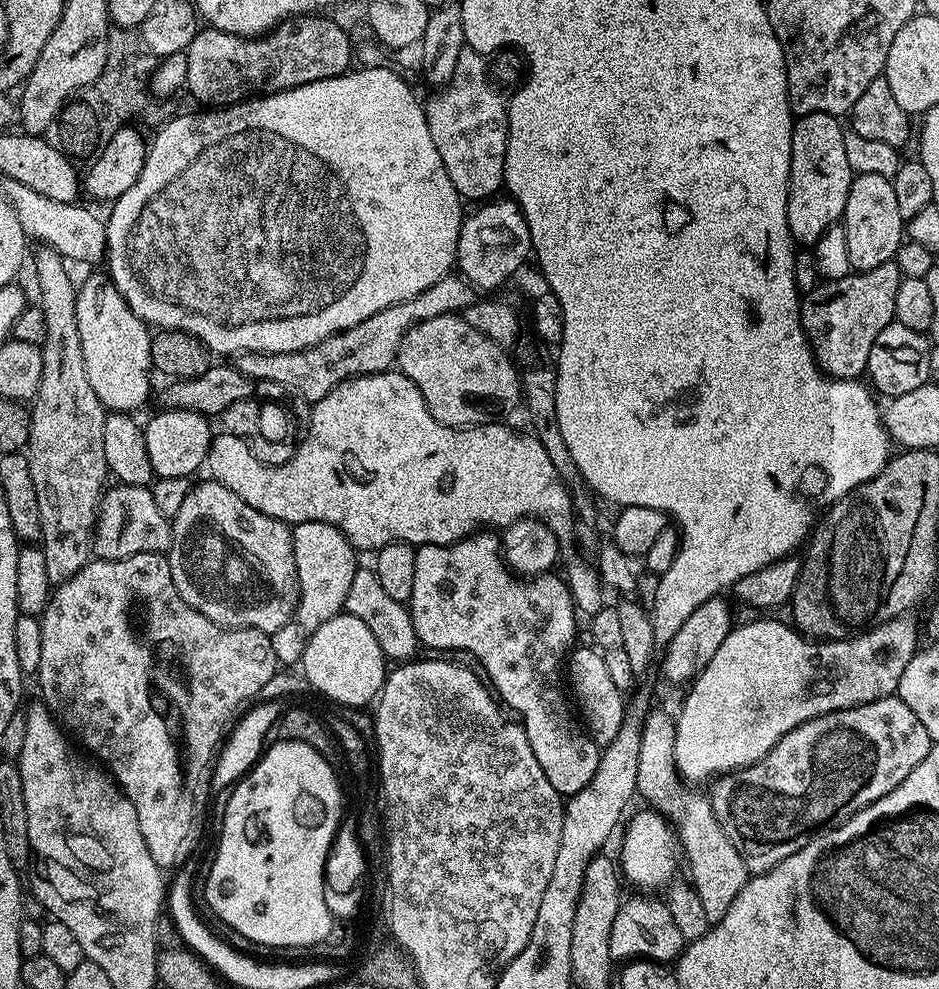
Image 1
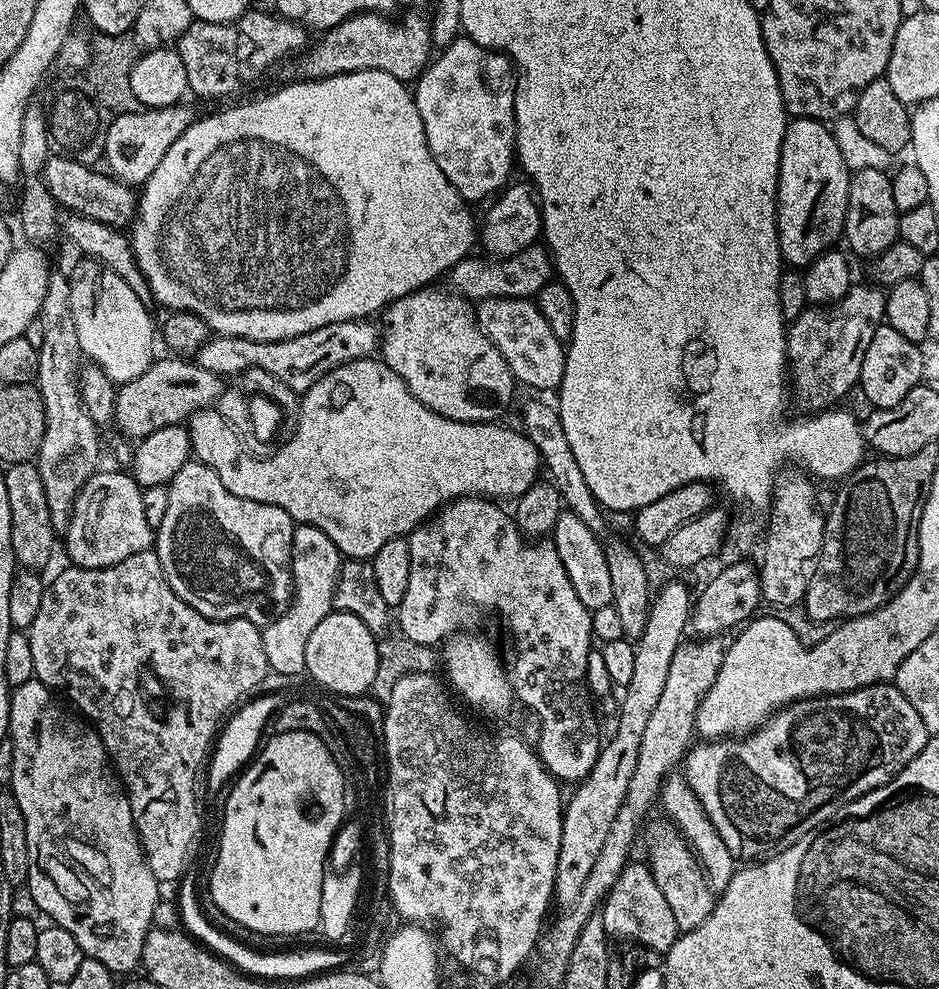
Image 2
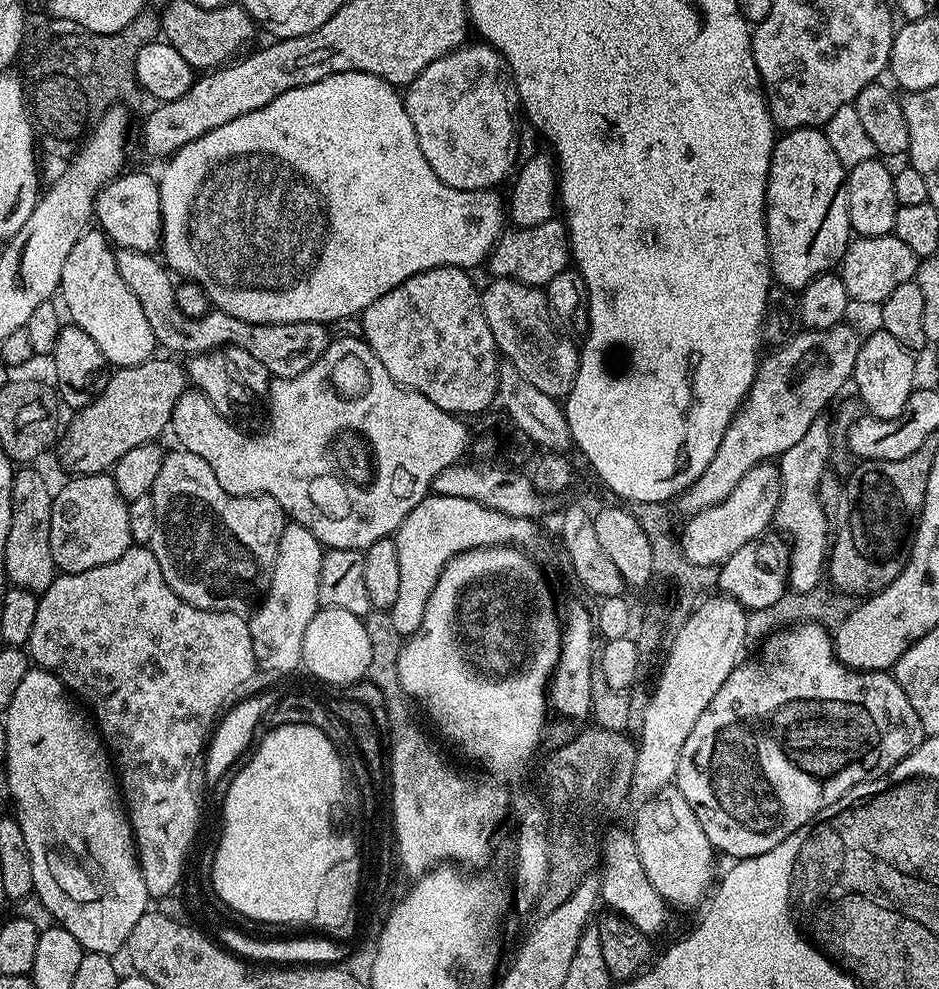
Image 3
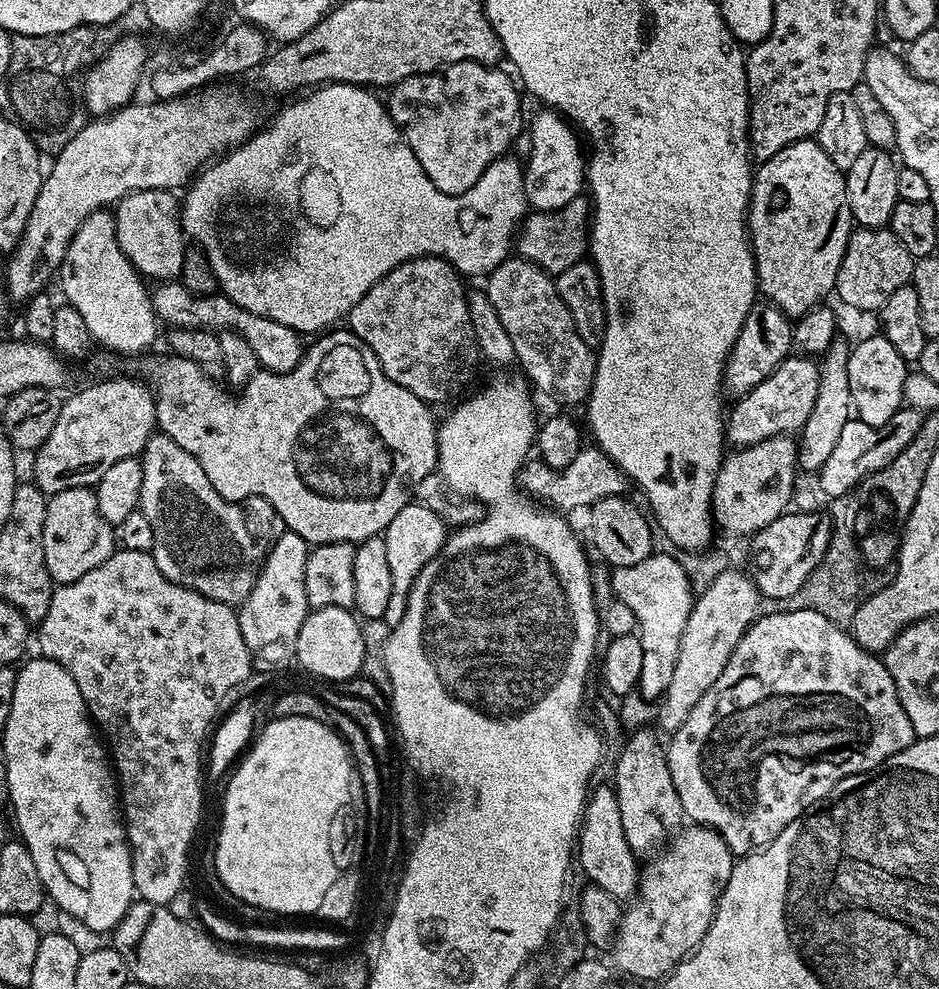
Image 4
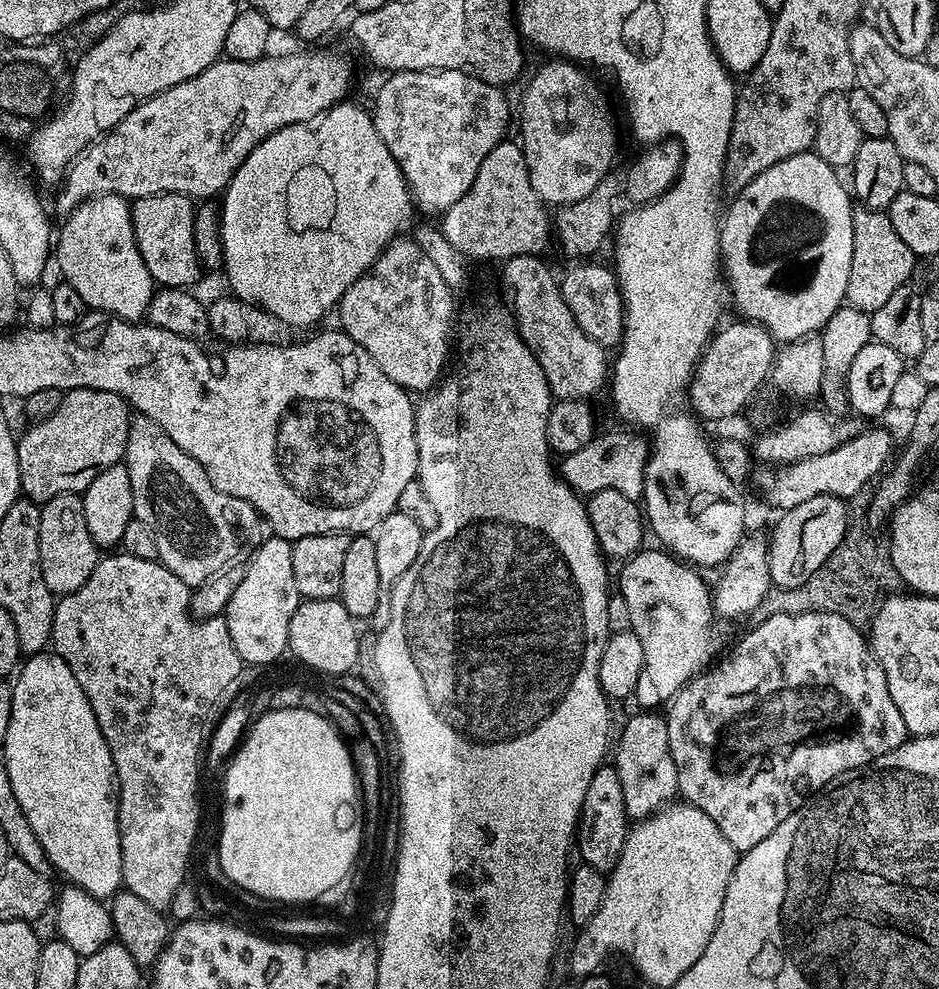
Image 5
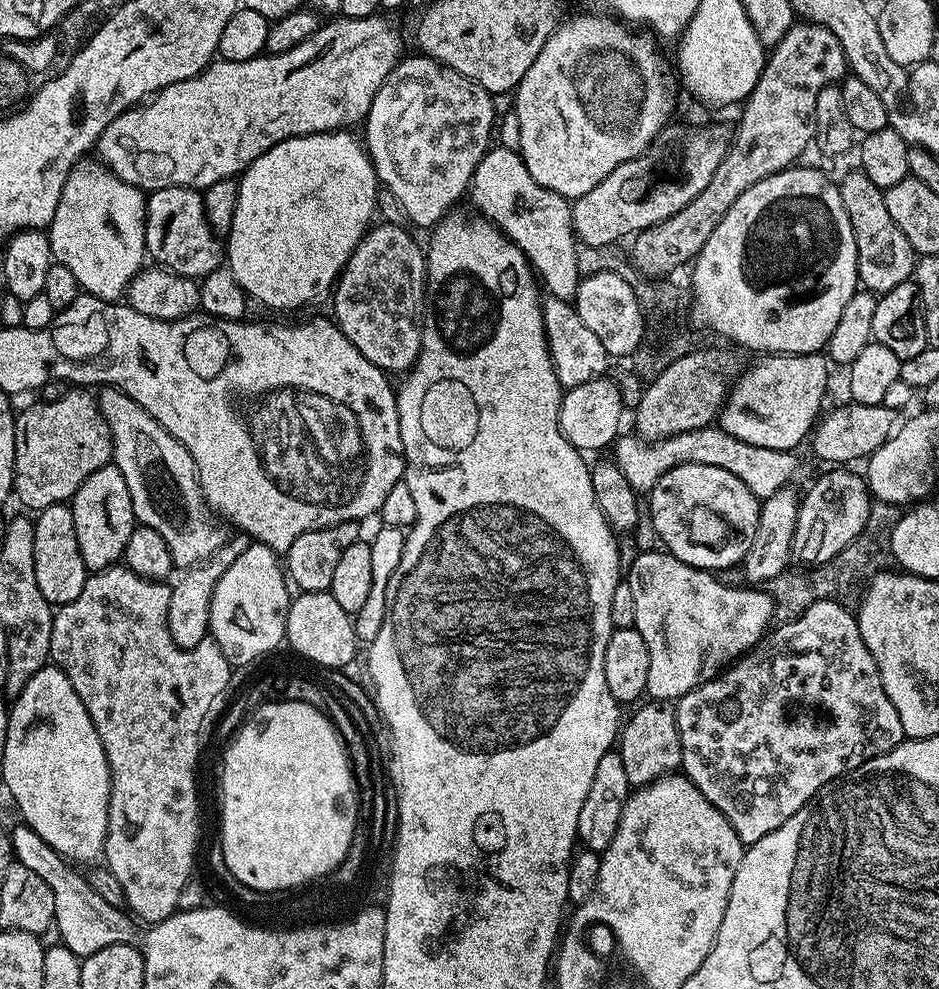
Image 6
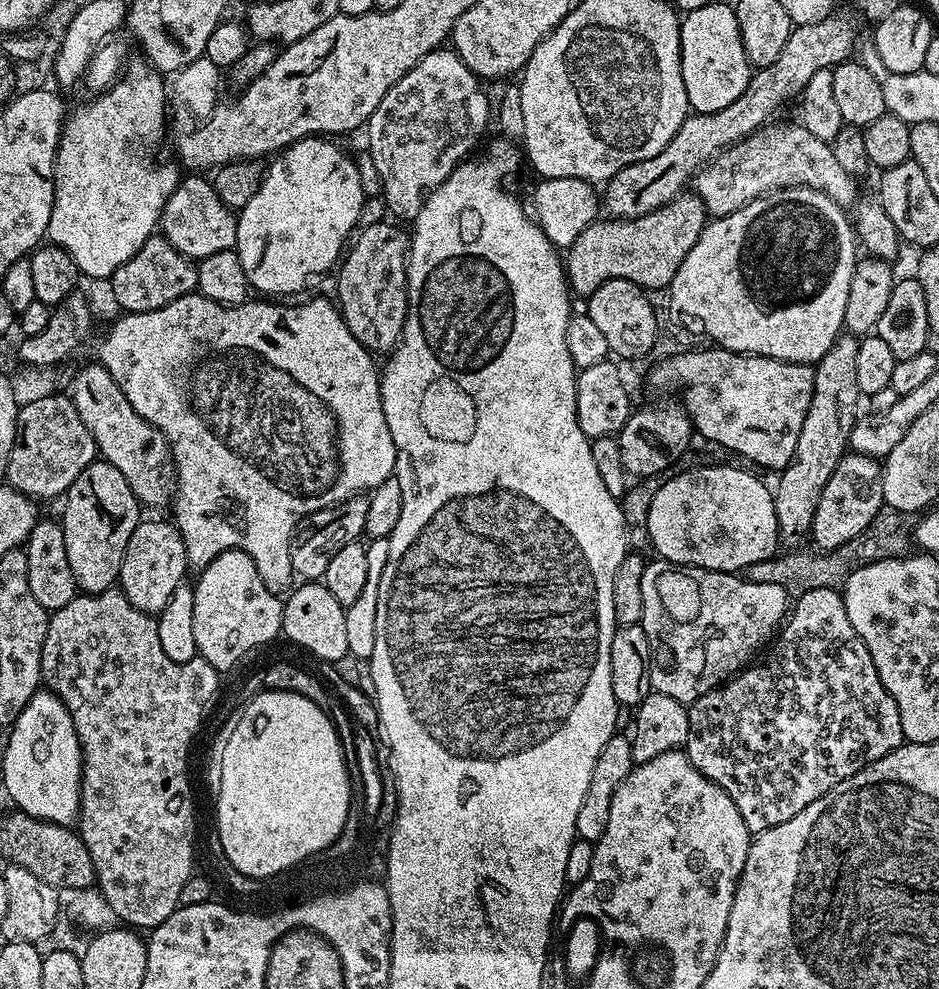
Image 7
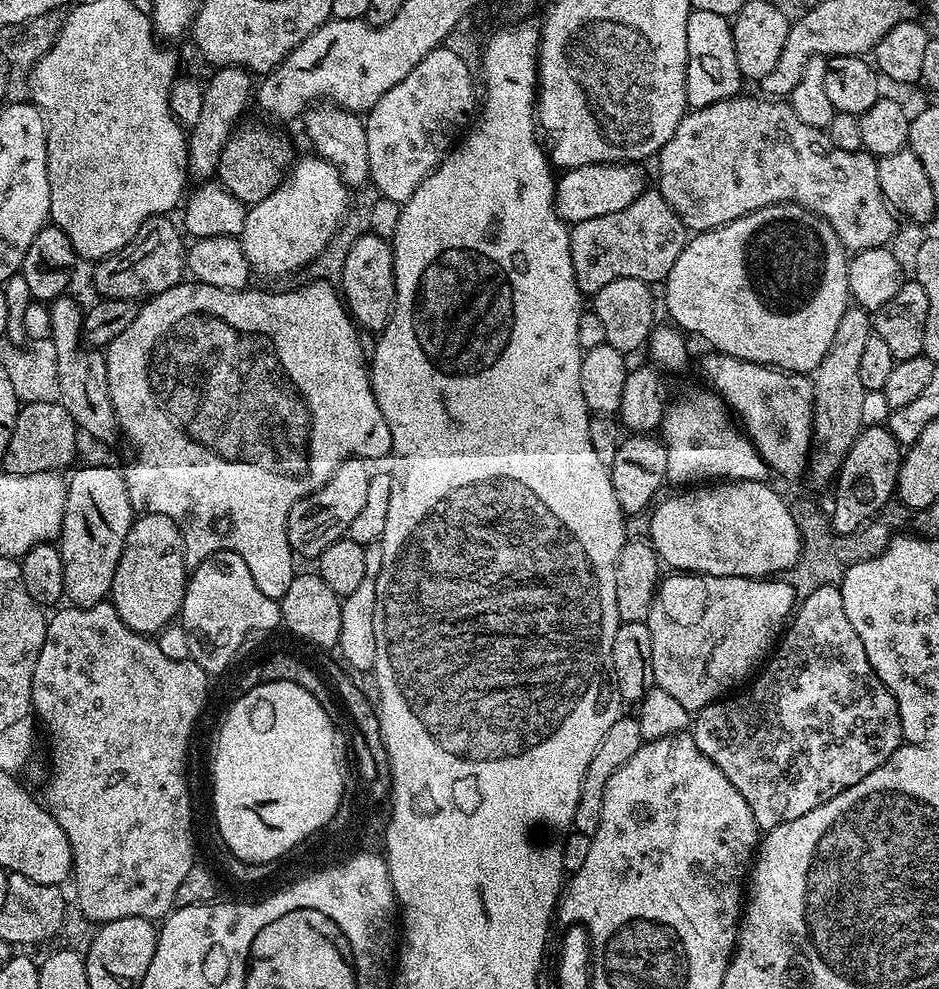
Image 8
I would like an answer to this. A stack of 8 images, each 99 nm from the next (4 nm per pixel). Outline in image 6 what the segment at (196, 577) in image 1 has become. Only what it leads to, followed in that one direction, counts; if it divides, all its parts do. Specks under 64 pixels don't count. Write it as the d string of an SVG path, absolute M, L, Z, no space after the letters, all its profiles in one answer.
M101 387L96 405L102 418L106 418L106 426L110 426L111 463L122 470L122 478L126 478L126 490L130 490L130 502L137 521L162 534L162 542L166 542L177 569L187 570L203 563L226 543L230 528L205 502L194 458L190 458L186 446L177 442L153 416L138 406L138 402L134 402L134 398L119 388Z

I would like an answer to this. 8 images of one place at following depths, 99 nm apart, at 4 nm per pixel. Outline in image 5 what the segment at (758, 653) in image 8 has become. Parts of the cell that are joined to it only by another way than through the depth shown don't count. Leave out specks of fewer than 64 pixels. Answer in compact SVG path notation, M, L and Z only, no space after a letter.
M641 550L627 561L628 564L620 572L620 588L618 594L626 598L626 606L630 606L631 632L638 634L638 642L642 642L644 651L644 665L642 678L638 678L638 686L634 693L634 700L640 703L644 710L656 710L667 705L692 681L693 676L700 675L709 667L708 639L712 636L712 620L714 609L712 606L712 592L704 585L704 580L688 564L675 560L675 555L667 551L647 552Z

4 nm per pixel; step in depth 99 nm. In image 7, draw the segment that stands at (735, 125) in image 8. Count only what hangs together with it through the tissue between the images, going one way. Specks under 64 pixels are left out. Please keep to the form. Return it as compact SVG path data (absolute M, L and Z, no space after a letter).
M776 123L766 124L744 140L725 148L693 177L693 191L711 217L728 216L750 201L784 188L817 189L841 206L857 203L857 181L842 170L831 145L814 137L810 130L799 123Z

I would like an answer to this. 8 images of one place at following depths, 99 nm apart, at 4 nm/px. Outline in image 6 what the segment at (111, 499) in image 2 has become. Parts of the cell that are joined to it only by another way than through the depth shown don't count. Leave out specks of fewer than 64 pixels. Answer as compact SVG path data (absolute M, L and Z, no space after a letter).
M62 503L39 509L34 516L34 578L38 581L38 590L42 590L42 598L46 598L46 602L53 606L74 602L74 598L82 594L82 586L86 586L89 575L88 567L82 562L82 550L78 550L71 507Z

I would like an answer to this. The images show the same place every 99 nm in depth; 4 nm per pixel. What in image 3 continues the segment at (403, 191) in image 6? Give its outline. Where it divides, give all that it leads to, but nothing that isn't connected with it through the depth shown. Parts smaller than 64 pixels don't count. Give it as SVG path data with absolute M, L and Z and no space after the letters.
M487 42L472 43L465 43L450 54L430 62L403 93L404 109L414 124L418 146L426 162L430 162L430 170L434 170L446 186L463 192L488 190L509 179L513 171L512 147L516 144L516 112L518 116L521 111L520 95L516 92L512 69L504 55Z

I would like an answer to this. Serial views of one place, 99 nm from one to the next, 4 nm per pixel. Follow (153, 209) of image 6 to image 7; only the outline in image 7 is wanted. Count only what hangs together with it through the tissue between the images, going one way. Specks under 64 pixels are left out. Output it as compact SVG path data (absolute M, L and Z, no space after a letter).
M188 174L181 179L175 190L170 194L166 206L160 215L159 231L178 250L183 256L187 256L193 262L199 262L210 258L210 254L219 252L231 252L235 249L236 239L238 238L238 226L236 225L237 213L228 208L214 190L211 179L205 178L200 174Z

